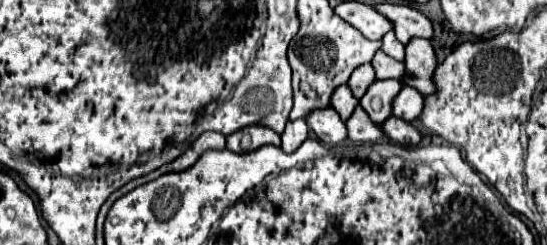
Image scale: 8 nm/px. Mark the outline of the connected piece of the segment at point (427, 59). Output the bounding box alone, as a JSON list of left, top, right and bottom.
[404,39,438,93]

